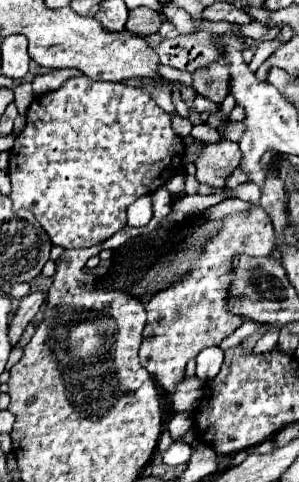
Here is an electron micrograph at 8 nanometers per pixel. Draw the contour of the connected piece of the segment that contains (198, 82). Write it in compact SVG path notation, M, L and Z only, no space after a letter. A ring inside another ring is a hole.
M208 63L206 67L194 71L192 87L196 89L196 93L220 105L226 99L230 89L230 73L226 67L228 65L222 63Z

